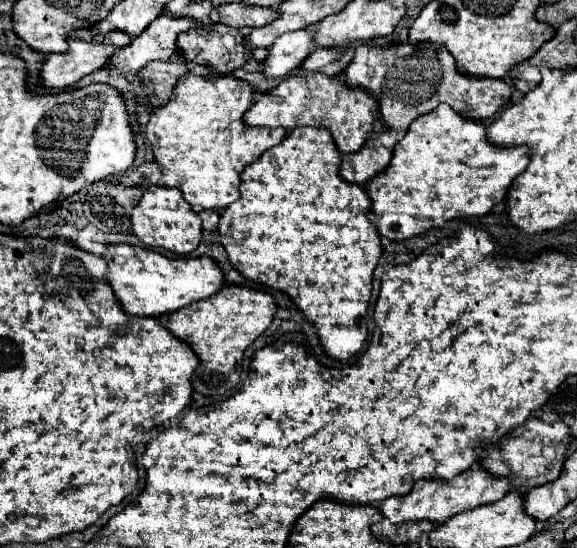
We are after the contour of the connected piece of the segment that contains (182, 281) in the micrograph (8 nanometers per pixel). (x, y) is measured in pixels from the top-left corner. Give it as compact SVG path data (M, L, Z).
M120 243L110 245L108 251L102 255L108 263L108 275L118 301L126 307L126 313L140 315L140 317L160 317L174 309L182 309L192 305L194 301L212 297L222 287L226 287L226 277L222 267L208 255L202 257L166 257L158 251Z

